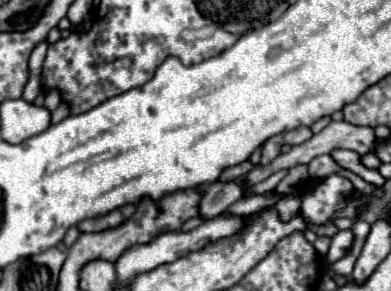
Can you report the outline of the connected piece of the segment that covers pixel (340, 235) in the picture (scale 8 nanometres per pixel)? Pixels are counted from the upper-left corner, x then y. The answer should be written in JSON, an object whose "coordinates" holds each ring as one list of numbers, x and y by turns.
{"coordinates":[[352,229,339,231,332,239,329,251,326,255,327,261,332,264,341,259,349,251,353,243]]}

